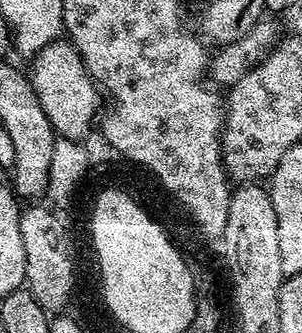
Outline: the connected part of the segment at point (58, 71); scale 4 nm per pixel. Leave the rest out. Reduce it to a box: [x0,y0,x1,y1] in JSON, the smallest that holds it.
[28,41,100,141]

